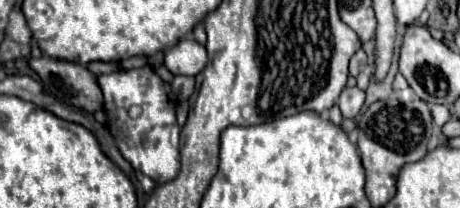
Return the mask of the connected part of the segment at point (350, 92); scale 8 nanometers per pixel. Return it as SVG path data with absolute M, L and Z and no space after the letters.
M344 87L342 93L340 93L340 99L338 99L338 105L340 105L340 111L344 117L356 117L364 105L364 97L366 93L358 87Z

